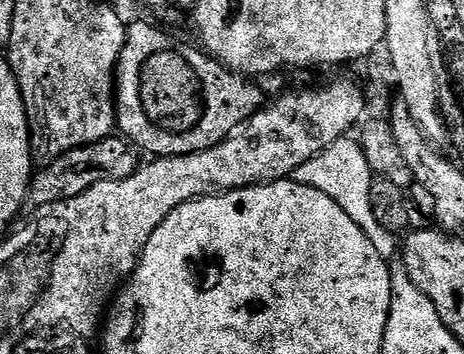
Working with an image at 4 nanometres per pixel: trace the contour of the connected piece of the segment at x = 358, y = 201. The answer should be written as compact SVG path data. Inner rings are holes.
M343 139L337 146L326 149L323 155L312 158L312 162L304 162L304 166L294 171L292 178L298 184L320 190L320 194L328 194L328 198L332 198L332 202L336 202L336 206L340 206L340 210L344 210L344 214L348 214L348 218L352 218L352 222L356 222L356 226L368 234L372 246L376 246L379 254L393 257L393 252L395 255L399 251L399 241L394 241L397 240L395 233L384 230L384 226L376 222L376 214L372 214L370 187L374 176L368 166L368 158L364 158L361 143L357 139L350 139Z

